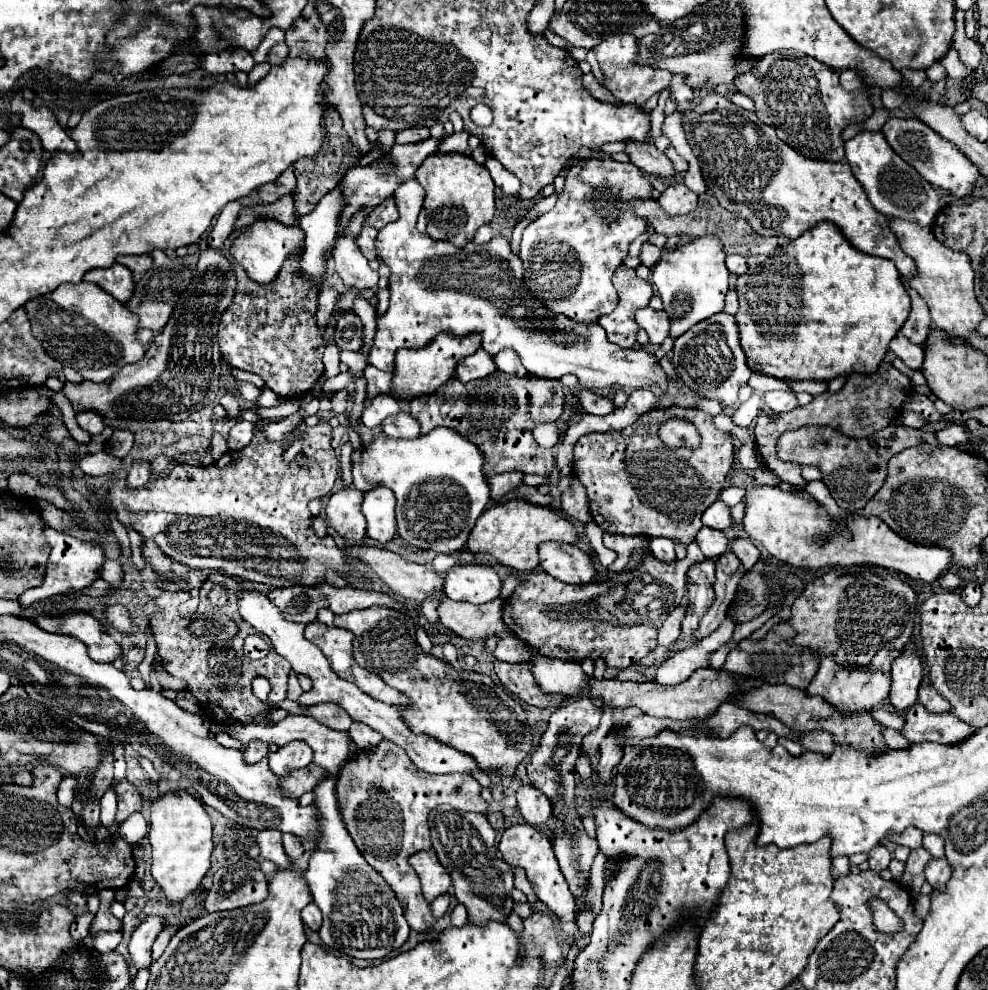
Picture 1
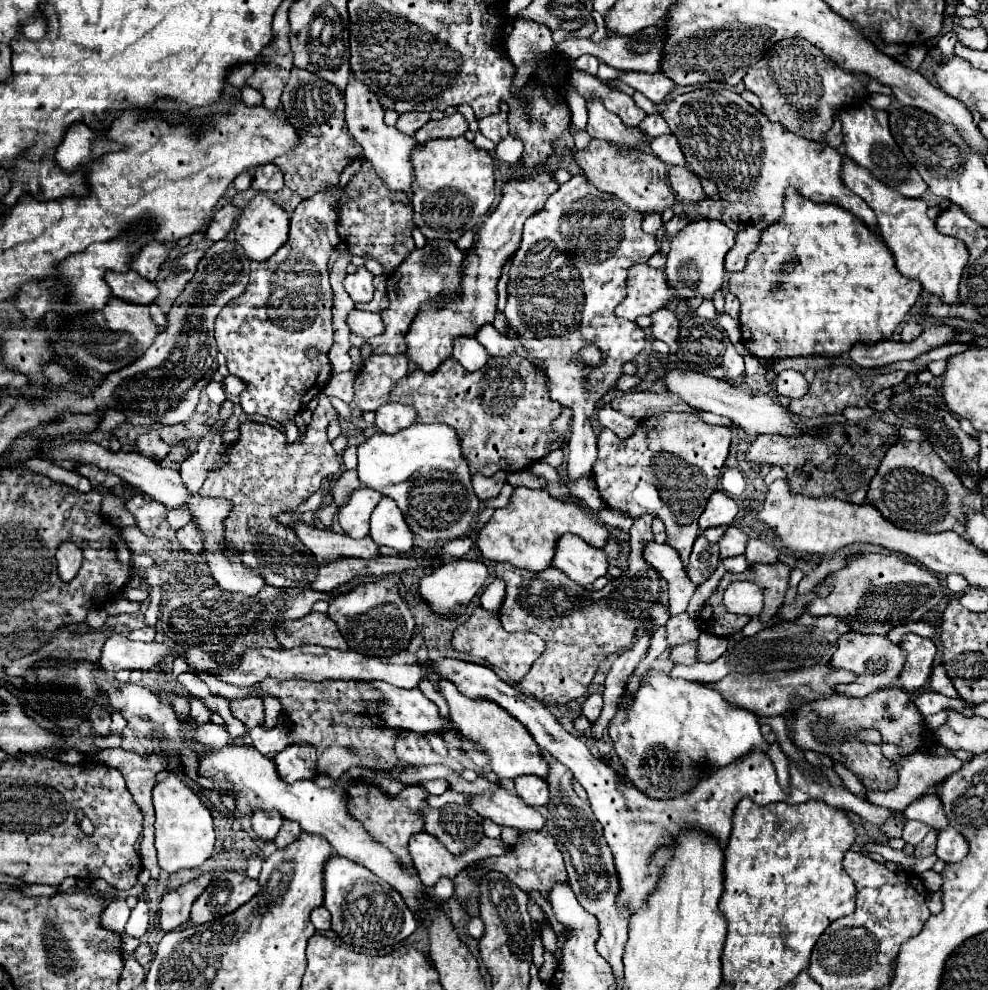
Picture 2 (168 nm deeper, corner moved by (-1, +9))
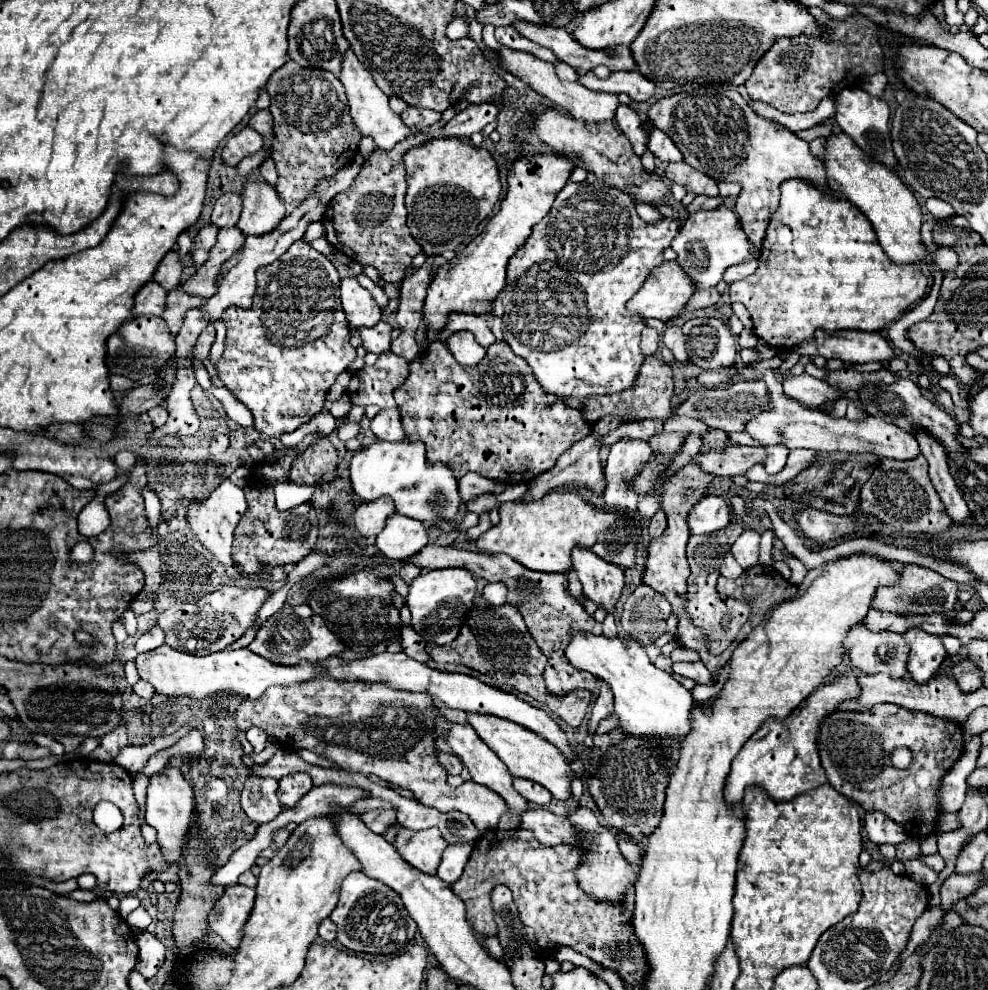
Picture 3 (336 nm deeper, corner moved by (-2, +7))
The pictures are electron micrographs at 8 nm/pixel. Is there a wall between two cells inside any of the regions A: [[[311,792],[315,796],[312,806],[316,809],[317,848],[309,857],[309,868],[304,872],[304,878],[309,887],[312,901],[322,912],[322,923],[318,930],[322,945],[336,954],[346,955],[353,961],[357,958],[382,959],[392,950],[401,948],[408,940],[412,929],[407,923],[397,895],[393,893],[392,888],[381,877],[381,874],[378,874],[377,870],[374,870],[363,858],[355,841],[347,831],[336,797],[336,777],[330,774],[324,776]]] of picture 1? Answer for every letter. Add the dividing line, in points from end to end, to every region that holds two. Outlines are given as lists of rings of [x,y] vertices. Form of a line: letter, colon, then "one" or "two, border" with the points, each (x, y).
A: one

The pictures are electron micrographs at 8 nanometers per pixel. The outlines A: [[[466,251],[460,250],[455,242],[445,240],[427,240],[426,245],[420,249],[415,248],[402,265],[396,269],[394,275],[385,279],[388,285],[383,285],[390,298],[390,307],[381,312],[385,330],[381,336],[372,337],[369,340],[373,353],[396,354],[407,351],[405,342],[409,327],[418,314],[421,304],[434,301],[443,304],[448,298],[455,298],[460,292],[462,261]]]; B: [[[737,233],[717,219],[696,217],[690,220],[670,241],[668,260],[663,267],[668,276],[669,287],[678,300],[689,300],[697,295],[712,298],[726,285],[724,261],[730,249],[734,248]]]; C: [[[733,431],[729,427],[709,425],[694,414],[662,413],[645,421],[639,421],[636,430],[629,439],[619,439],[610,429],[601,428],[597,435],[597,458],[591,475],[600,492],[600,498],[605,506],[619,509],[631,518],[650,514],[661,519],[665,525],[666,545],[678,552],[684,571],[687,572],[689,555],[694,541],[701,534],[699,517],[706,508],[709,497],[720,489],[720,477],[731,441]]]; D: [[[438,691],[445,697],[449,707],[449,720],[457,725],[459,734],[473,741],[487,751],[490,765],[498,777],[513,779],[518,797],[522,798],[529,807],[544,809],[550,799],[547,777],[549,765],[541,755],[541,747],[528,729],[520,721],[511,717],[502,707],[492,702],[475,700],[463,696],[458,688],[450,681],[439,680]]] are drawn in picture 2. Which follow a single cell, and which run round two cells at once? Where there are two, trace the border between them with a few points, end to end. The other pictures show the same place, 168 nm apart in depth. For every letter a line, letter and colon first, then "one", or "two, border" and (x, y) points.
A: one
B: one
C: one
D: two, border (513, 779), (521, 774), (532, 774), (546, 780)

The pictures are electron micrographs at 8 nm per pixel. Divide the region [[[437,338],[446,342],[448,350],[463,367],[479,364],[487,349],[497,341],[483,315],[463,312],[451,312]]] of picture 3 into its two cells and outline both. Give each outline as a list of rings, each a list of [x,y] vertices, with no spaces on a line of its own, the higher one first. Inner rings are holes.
[[[451,312],[448,315],[448,323],[443,328],[443,331],[437,336],[438,341],[446,342],[451,334],[459,331],[470,331],[477,343],[483,346],[486,350],[492,343],[496,343],[495,335],[491,332],[490,325],[480,314],[469,314],[463,312]]]
[[[470,331],[451,334],[446,345],[455,360],[463,367],[473,367],[479,364],[487,354],[487,350],[477,343],[475,336]]]

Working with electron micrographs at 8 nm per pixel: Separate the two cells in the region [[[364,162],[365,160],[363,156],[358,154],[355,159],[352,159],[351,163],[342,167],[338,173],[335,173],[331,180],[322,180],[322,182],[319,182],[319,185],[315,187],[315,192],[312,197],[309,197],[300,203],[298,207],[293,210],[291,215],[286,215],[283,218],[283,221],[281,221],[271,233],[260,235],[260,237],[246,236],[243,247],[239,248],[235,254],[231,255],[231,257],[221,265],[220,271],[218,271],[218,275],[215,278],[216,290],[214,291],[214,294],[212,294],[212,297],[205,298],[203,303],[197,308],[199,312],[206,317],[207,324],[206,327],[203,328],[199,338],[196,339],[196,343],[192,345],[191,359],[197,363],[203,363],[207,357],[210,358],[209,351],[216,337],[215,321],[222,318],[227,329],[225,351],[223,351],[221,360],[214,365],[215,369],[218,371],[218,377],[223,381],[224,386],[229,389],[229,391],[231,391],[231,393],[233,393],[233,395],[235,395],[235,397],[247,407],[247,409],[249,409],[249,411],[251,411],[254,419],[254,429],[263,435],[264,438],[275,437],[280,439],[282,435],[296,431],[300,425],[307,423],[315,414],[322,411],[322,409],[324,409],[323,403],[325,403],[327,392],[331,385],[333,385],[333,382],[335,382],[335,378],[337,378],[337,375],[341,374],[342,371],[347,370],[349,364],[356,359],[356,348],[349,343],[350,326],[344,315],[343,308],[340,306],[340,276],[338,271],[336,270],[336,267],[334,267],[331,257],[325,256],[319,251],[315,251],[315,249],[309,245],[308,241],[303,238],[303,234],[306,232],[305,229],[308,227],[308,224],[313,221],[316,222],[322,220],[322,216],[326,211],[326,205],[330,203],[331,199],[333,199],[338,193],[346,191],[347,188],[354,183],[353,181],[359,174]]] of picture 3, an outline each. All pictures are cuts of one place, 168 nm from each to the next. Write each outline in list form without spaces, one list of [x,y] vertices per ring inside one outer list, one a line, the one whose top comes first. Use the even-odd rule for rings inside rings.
[[[358,154],[355,159],[352,159],[351,163],[342,167],[338,173],[335,173],[331,180],[322,180],[319,185],[315,187],[315,192],[312,197],[305,199],[302,203],[293,210],[291,215],[286,215],[283,221],[275,227],[274,231],[267,233],[267,235],[246,236],[243,247],[239,248],[235,254],[231,255],[227,261],[223,262],[220,271],[215,278],[216,290],[212,297],[207,297],[203,303],[198,306],[199,312],[207,319],[206,327],[196,339],[196,343],[192,345],[191,359],[197,363],[203,363],[207,357],[210,358],[210,349],[213,345],[216,337],[215,321],[222,318],[223,312],[227,310],[227,307],[236,306],[242,307],[242,309],[250,309],[252,307],[252,301],[254,300],[256,284],[256,271],[259,268],[274,263],[276,259],[279,259],[291,244],[298,239],[303,238],[303,234],[306,232],[307,225],[313,221],[322,220],[322,216],[326,211],[326,205],[330,203],[338,193],[346,191],[347,188],[354,183],[355,177],[359,174],[362,165],[364,165],[364,158],[361,154]]]
[[[305,238],[298,239],[291,244],[291,247],[276,259],[274,263],[261,267],[256,271],[256,290],[252,307],[250,309],[242,309],[242,307],[231,306],[223,312],[222,320],[227,329],[225,339],[225,351],[221,360],[214,366],[218,371],[218,377],[223,381],[224,386],[251,411],[254,419],[254,429],[258,431],[264,438],[280,437],[286,433],[296,431],[300,425],[307,423],[315,414],[318,414],[325,403],[327,392],[329,391],[337,375],[348,369],[349,364],[356,359],[357,353],[355,347],[349,343],[350,326],[348,325],[346,316],[342,306],[340,306],[340,278],[338,271],[332,262],[331,257],[325,256],[309,245]]]

